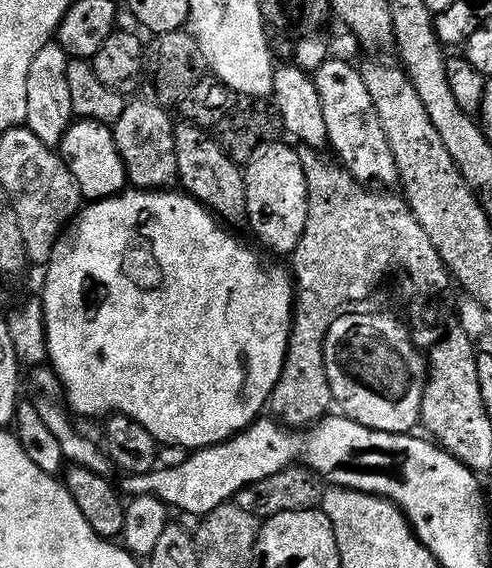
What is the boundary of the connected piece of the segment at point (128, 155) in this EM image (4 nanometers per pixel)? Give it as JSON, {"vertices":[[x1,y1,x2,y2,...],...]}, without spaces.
{"vertices":[[149,101,127,102,120,121,112,125,116,149,126,166,127,180,144,191,170,189,178,183,176,165,176,122,167,108]]}

